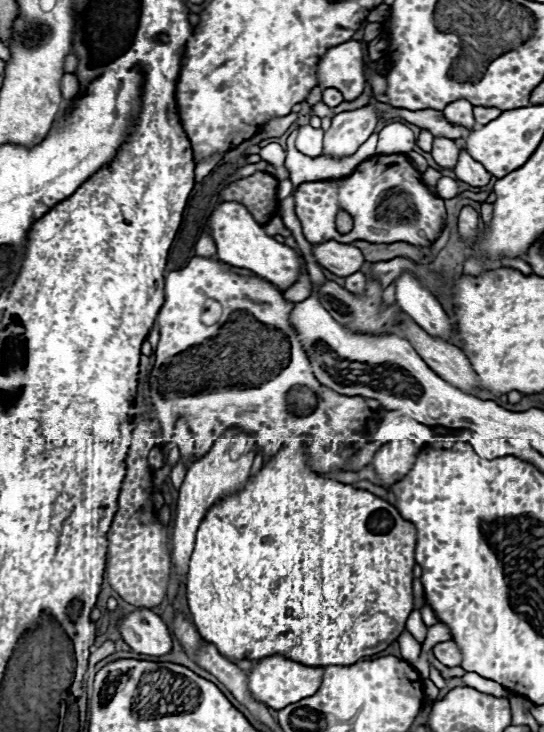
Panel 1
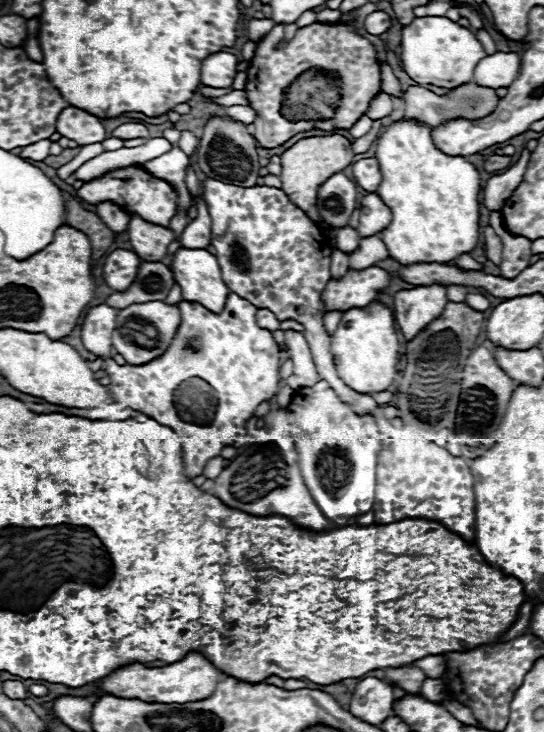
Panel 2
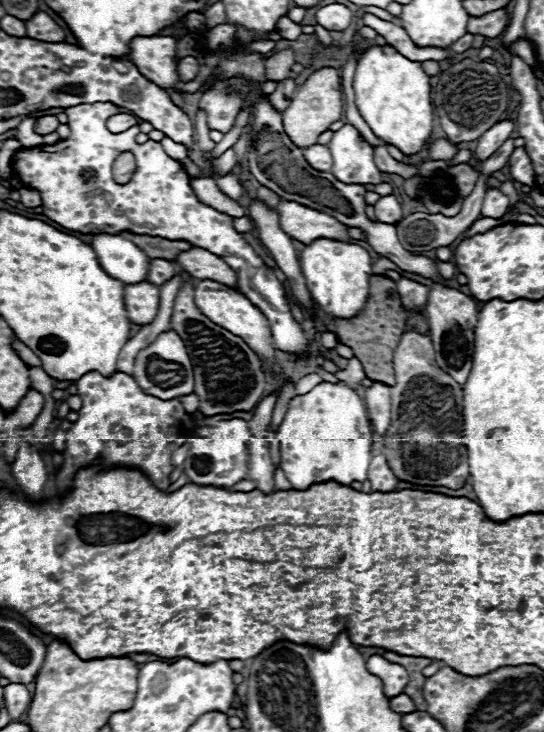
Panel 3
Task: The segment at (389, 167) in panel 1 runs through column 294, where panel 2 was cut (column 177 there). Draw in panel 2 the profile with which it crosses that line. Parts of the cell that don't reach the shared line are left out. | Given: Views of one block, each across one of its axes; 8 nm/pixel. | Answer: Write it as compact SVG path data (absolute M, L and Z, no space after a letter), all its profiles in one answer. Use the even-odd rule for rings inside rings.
M126 166L120 170L110 170L100 178L84 182L84 186L78 188L76 196L92 206L98 206L100 202L116 202L122 210L138 214L146 222L156 222L158 226L168 226L172 216L178 212L178 192L166 180L148 174L142 166Z

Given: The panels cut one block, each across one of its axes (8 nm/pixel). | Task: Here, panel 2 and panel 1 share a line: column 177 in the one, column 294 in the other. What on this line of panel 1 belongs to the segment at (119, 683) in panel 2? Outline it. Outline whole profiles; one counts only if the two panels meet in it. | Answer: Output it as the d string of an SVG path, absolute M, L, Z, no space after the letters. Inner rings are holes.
M268 656L268 658L262 658L252 672L248 672L248 686L258 702L262 702L274 710L280 710L288 704L314 696L322 684L322 676L324 676L324 668L302 666L284 656Z

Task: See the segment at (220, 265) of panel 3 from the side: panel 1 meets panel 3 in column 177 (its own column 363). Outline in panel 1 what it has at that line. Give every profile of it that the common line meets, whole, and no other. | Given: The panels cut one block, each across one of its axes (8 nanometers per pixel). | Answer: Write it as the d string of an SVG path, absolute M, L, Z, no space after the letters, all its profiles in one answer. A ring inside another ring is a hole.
M336 240L312 244L312 254L318 266L330 270L336 276L348 276L362 268L364 256L352 244L340 244Z

